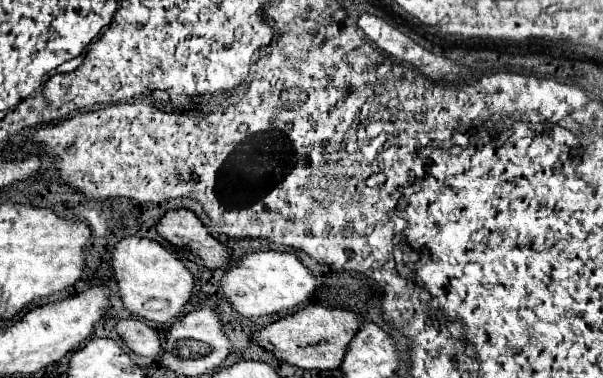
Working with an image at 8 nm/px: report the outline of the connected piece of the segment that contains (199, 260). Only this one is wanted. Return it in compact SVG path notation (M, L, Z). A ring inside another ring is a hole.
M168 210L156 224L156 232L170 242L180 258L204 268L222 268L230 260L230 250L212 238L198 216L190 210Z

